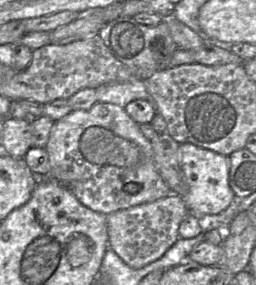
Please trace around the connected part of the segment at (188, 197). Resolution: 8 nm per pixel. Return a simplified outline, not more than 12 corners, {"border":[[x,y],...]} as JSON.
{"border":[[185,143],[190,214],[219,214],[235,194],[229,156]]}

